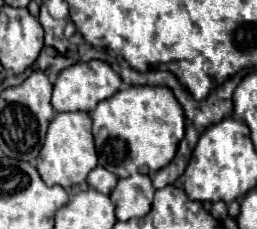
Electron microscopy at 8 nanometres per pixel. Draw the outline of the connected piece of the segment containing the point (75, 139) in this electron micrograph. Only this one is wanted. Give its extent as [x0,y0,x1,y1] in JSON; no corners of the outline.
[37,112,97,190]

